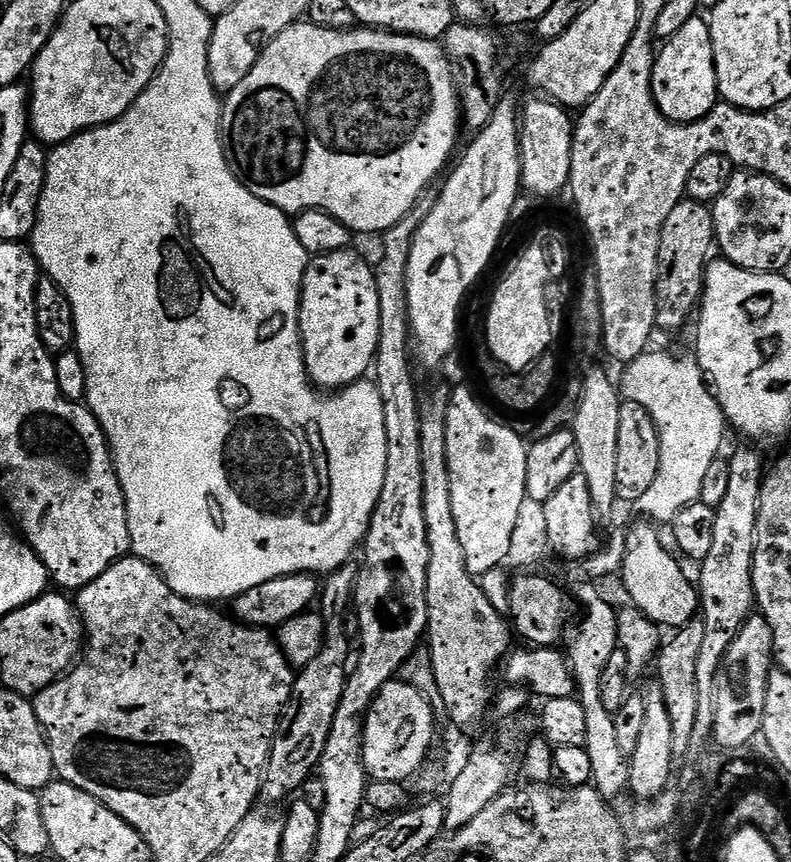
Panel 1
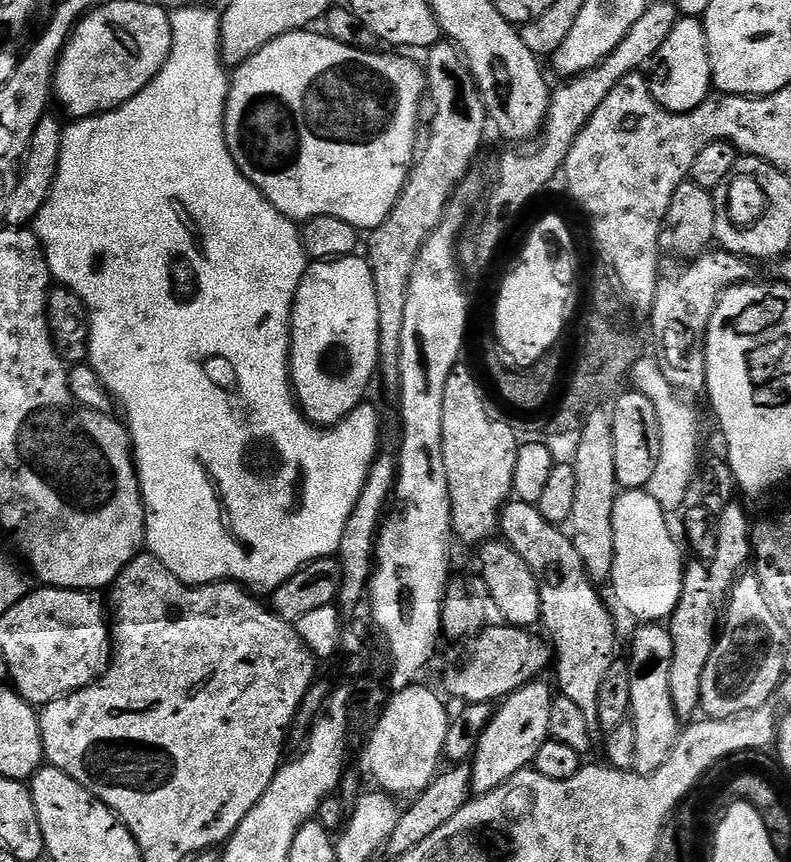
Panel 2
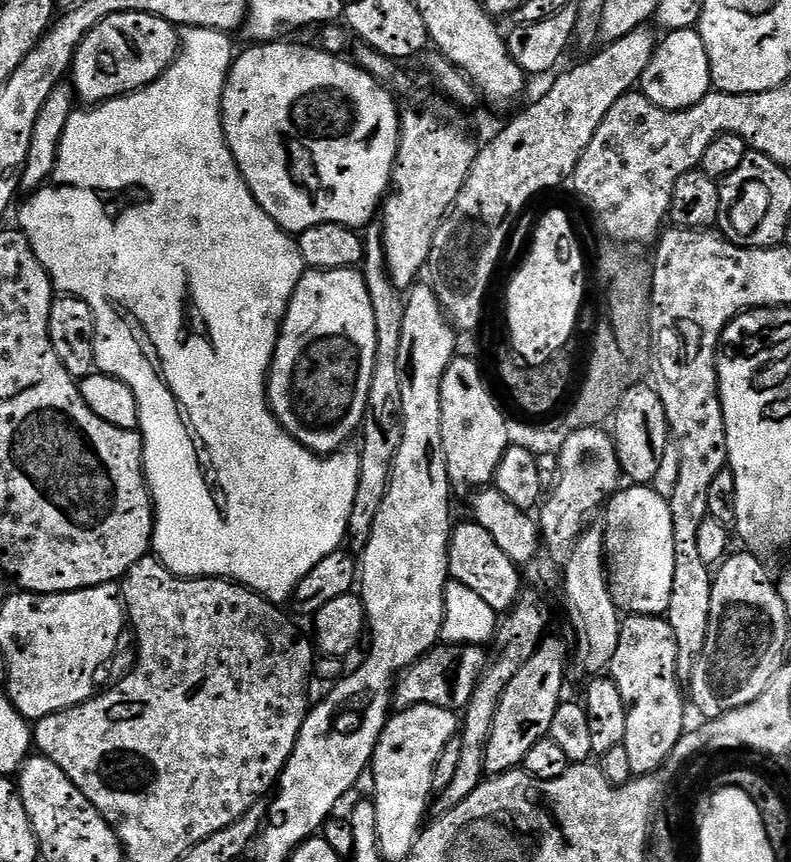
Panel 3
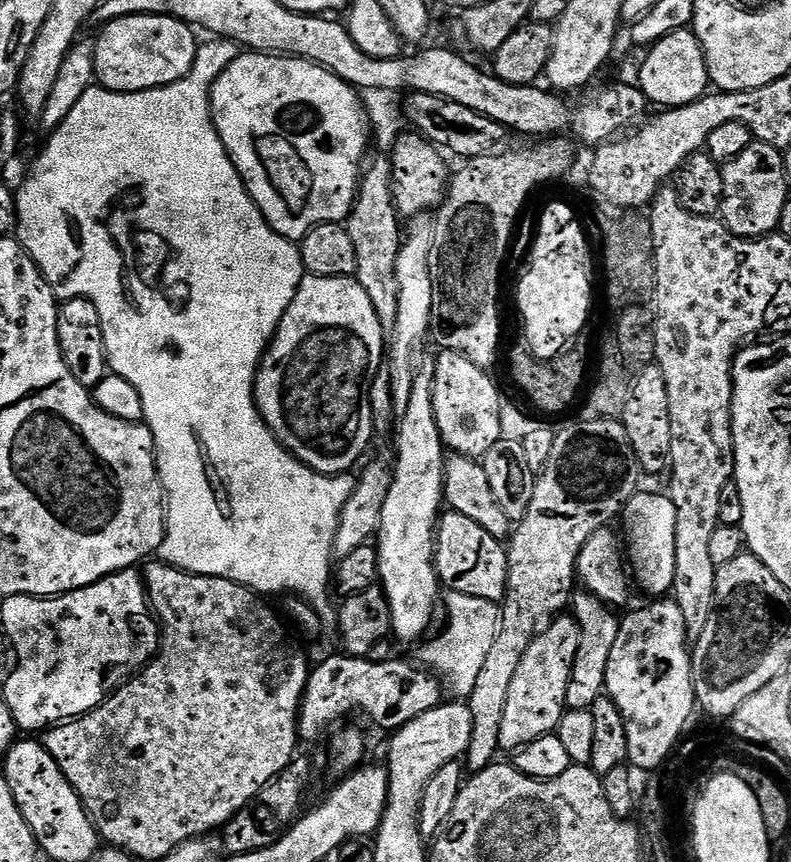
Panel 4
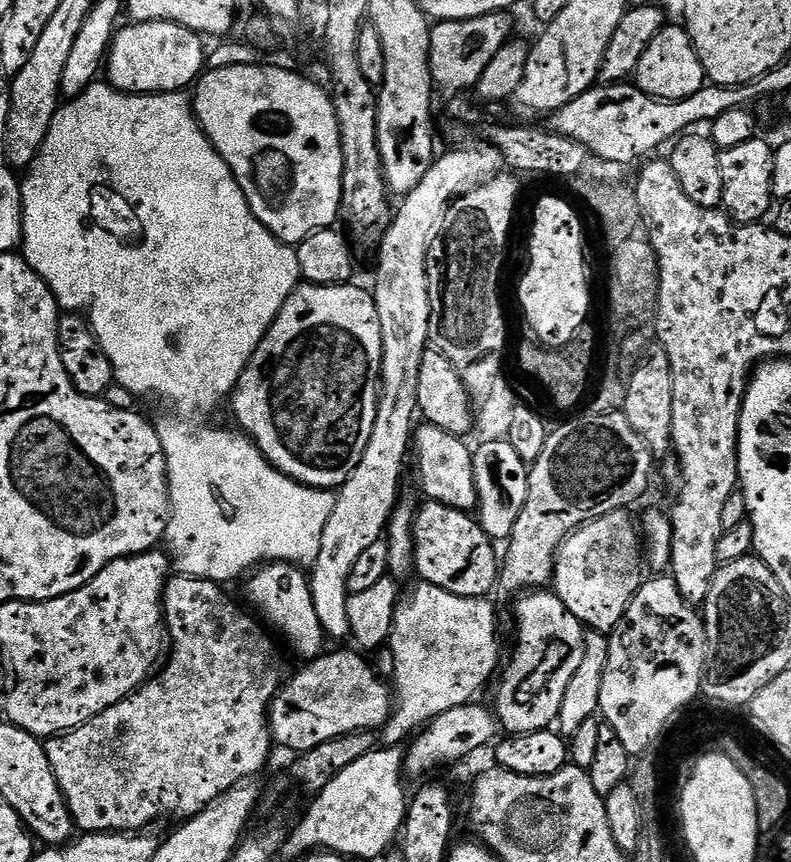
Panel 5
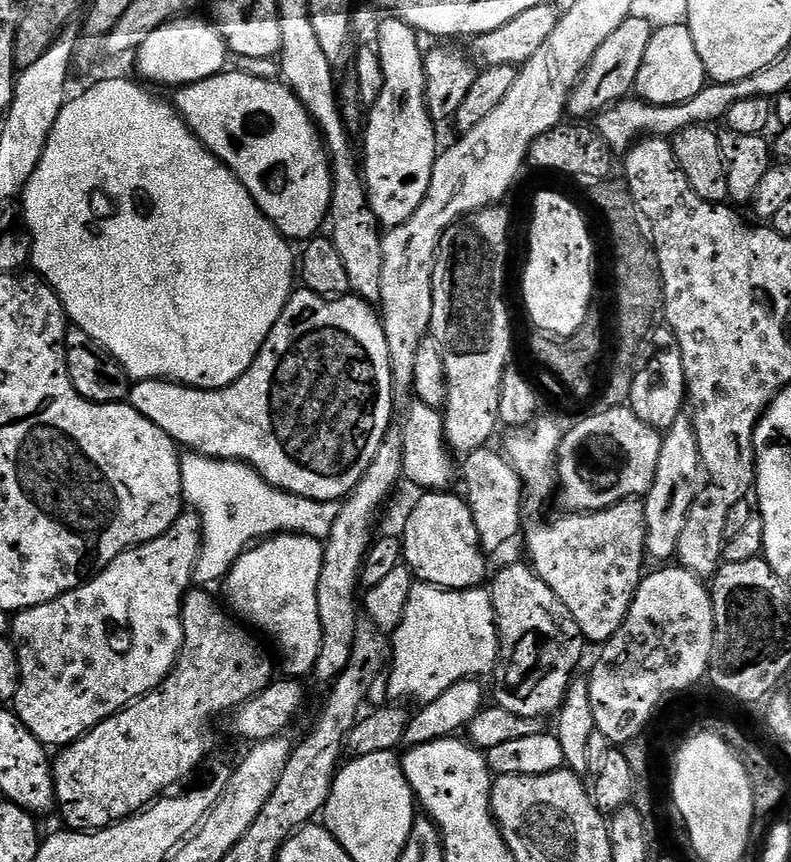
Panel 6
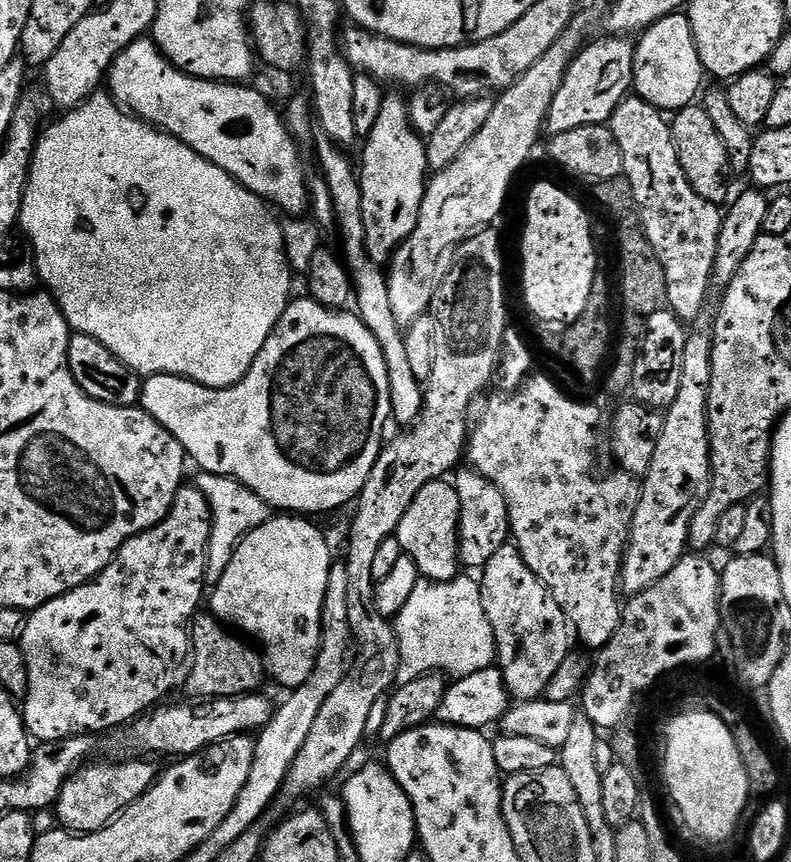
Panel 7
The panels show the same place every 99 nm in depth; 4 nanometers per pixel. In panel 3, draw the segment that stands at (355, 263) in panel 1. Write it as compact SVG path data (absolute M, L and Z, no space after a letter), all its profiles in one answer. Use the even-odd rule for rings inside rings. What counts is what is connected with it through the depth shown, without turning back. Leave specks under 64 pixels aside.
M356 268L305 271L280 324L280 337L276 340L276 352L268 370L268 405L280 425L314 453L341 451L347 445L344 443L361 431L370 394L370 378L374 378L375 353L374 306L370 306L363 271Z

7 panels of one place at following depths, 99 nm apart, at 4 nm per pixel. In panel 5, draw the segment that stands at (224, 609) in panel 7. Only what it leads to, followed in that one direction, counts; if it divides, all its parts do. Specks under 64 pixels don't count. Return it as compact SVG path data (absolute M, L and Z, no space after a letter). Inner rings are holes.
M269 562L253 571L250 579L252 581L248 584L248 600L253 604L251 607L273 629L276 627L288 639L289 646L301 656L301 661L315 660L321 655L326 648L326 637L322 622L318 622L318 613L314 611L314 598L305 569L287 562Z

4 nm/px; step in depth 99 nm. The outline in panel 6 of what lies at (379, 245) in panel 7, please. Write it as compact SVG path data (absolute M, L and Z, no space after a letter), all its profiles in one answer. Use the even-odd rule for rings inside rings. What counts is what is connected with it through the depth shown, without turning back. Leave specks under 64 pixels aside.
M391 14L376 28L374 47L382 62L384 85L378 102L371 105L364 128L362 171L368 188L368 201L378 218L381 229L402 226L422 206L434 162L438 155L436 128L426 106L425 49L420 48L421 37L405 20Z

